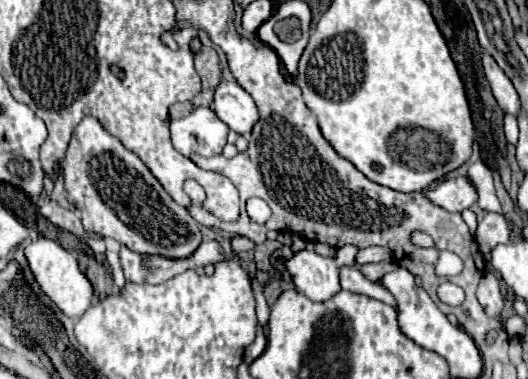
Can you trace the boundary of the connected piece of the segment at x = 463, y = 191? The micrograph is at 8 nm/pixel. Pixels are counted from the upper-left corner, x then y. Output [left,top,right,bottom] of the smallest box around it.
[424,176,478,212]

